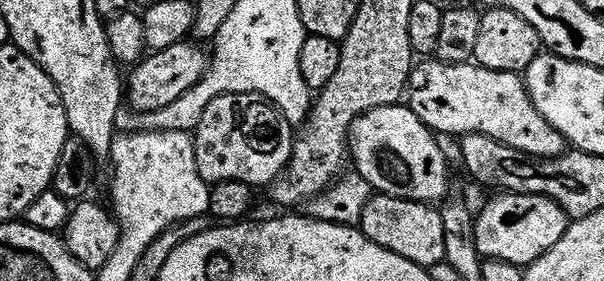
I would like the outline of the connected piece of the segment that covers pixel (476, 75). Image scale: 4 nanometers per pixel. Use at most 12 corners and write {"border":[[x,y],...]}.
{"border":[[425,59],[405,101],[436,134],[531,157],[564,137],[515,73]]}

